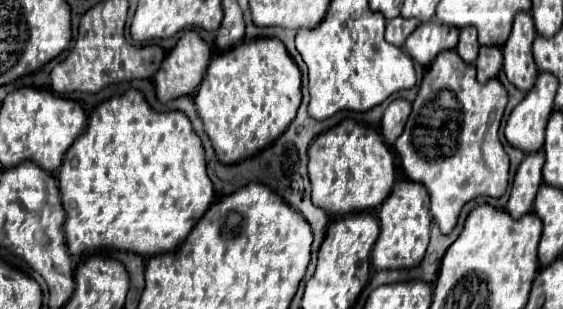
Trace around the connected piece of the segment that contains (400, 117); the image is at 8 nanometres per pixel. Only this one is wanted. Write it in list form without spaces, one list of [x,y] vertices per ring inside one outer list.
[[[395,99],[389,103],[381,119],[381,133],[387,143],[395,143],[395,139],[401,135],[409,113],[411,113],[411,103],[407,99]]]

